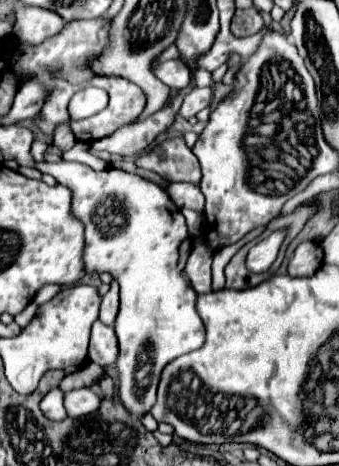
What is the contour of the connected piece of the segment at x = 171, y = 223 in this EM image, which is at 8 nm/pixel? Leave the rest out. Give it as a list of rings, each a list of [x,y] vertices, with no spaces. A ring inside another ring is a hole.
[[[78,162],[38,164],[38,170],[52,174],[58,184],[72,190],[72,214],[84,224],[84,270],[88,274],[108,272],[120,284],[120,310],[115,320],[120,346],[116,362],[120,372],[118,394],[130,414],[140,418],[156,402],[156,388],[164,366],[200,348],[204,342],[204,326],[196,312],[196,292],[182,276],[192,250],[186,220],[168,192],[140,174],[122,168],[96,172]],[[106,198],[118,200],[126,214],[126,226],[120,226],[116,234],[102,234],[94,224],[96,206]],[[146,346],[152,346],[152,362],[140,362]]]

